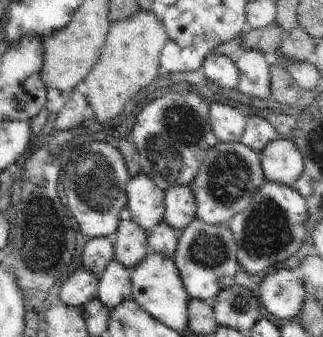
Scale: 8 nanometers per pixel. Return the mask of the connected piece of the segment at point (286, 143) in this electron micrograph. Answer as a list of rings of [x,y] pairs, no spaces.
[[[279,136],[262,149],[261,166],[266,182],[291,186],[302,175],[302,155],[290,139]]]

